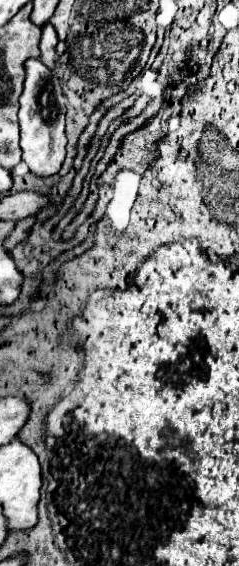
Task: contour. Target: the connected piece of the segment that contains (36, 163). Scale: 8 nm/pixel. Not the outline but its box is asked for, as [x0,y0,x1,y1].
[18,58,66,176]

